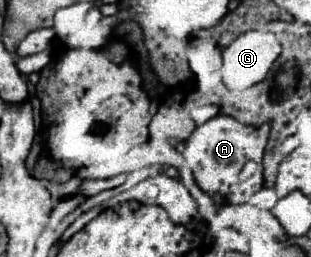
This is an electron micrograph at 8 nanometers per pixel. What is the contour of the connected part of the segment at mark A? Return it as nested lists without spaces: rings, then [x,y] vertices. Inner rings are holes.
[[[218,114],[206,124],[198,126],[190,138],[186,140],[186,150],[182,152],[184,160],[192,168],[194,180],[198,188],[208,194],[214,202],[218,204],[244,204],[250,200],[254,192],[262,188],[262,156],[264,156],[264,146],[268,142],[268,124],[260,128],[244,126],[236,122],[230,116]],[[246,162],[254,162],[256,170],[252,176],[248,176],[246,182],[240,182],[240,174],[246,166]]]

